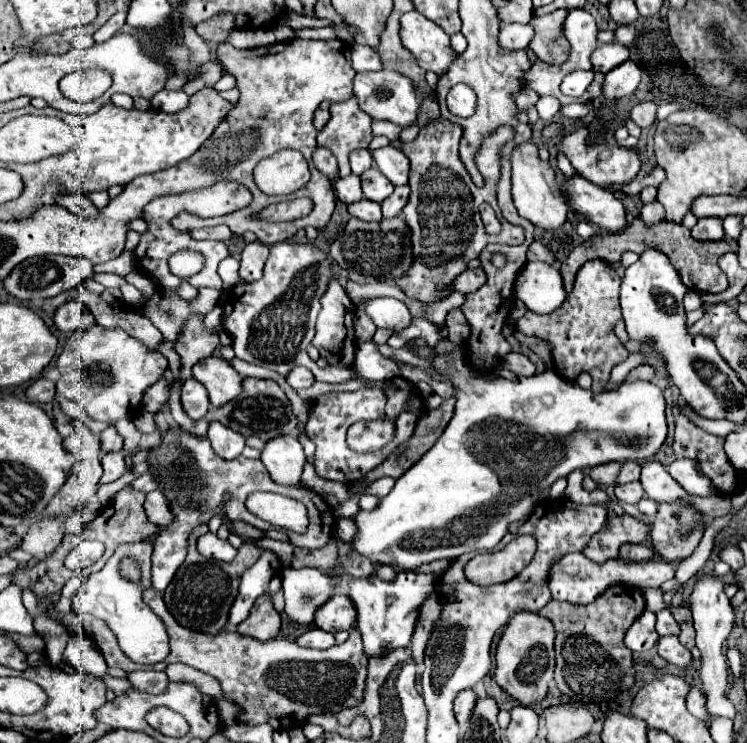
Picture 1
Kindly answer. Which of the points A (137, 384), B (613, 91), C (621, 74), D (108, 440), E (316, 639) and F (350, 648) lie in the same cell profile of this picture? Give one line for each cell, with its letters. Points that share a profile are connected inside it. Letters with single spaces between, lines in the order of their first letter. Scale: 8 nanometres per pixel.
A
B C
D
E
F

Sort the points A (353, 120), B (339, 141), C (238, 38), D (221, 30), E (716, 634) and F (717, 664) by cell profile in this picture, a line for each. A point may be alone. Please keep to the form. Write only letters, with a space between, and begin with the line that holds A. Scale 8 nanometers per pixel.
A B
C
D
E F

